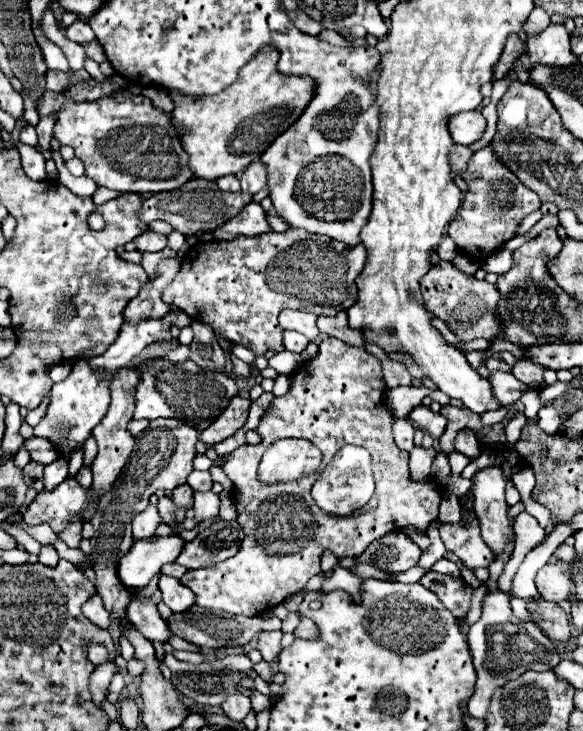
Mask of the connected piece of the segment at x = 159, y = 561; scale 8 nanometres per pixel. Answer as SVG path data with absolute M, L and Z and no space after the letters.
M180 536L168 538L144 538L138 540L126 554L120 558L118 564L118 578L124 588L146 586L164 564L170 564L178 558L184 540Z

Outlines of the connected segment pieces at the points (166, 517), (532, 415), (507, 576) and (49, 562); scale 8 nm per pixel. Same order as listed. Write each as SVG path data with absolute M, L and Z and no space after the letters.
M170 496L160 498L160 502L158 502L156 508L158 508L158 512L160 512L160 518L162 518L168 526L172 526L172 528L180 528L180 526L182 526L182 522L176 520L176 504L172 502Z
M532 390L532 392L528 392L530 396L526 396L524 392L522 392L522 402L524 402L524 406L526 406L526 418L528 420L532 420L532 422L536 422L536 414L538 414L538 410L544 406L544 402L542 402L542 398L540 398L540 390Z
M520 512L518 516L514 516L514 530L516 530L514 552L512 552L510 560L506 562L502 576L498 578L498 589L502 592L510 592L512 580L514 580L514 574L516 574L518 566L524 562L526 554L532 548L536 548L546 536L546 532L538 526L538 522L528 512Z
M42 546L42 552L40 552L38 560L40 560L40 564L54 568L58 564L58 554L56 554L56 550L52 546Z

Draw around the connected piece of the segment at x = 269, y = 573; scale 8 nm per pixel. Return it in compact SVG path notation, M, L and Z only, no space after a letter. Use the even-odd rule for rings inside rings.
M322 338L316 358L308 360L302 368L298 368L292 374L290 390L284 396L274 398L268 410L264 412L260 426L256 428L256 432L262 436L262 442L256 446L240 446L232 454L222 456L220 466L226 472L226 476L234 482L232 496L238 508L238 524L242 526L242 530L246 530L246 538L236 556L224 562L218 562L214 566L208 566L208 568L188 570L180 578L180 582L196 594L198 606L210 608L210 610L218 608L218 610L226 610L230 614L242 614L242 616L260 616L266 610L284 602L288 596L300 592L306 586L306 582L320 572L320 556L324 550L332 550L338 558L360 556L370 542L384 536L386 532L402 530L404 526L416 526L416 528L426 530L430 522L438 518L442 490L434 484L434 480L426 480L426 482L410 480L408 452L396 448L394 444L394 436L392 436L394 416L390 408L386 406L384 394L386 394L386 384L384 384L380 360L376 356L368 354L364 348L348 346L342 340ZM288 436L298 436L298 438L314 442L322 450L324 462L332 460L332 456L346 444L368 448L372 456L372 470L374 470L374 480L376 480L376 492L370 498L370 502L348 516L332 516L332 514L322 512L310 498L310 488L314 484L312 476L296 480L296 482L274 484L274 486L262 484L256 478L256 470L258 470L264 450L278 438L288 438Z

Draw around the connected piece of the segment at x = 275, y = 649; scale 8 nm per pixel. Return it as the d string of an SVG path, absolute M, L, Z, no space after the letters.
M276 630L276 632L262 632L260 638L258 638L258 650L264 658L264 662L270 664L270 668L276 672L276 660L278 660L278 654L282 650L280 646L280 638L282 638L282 630Z

